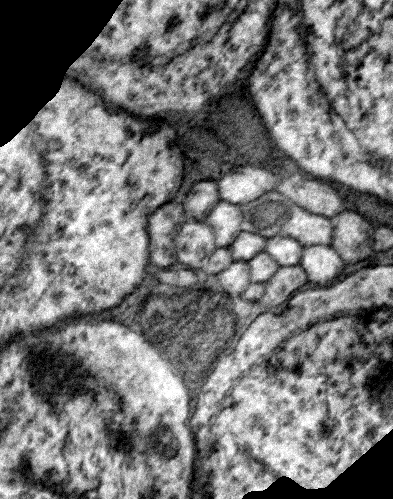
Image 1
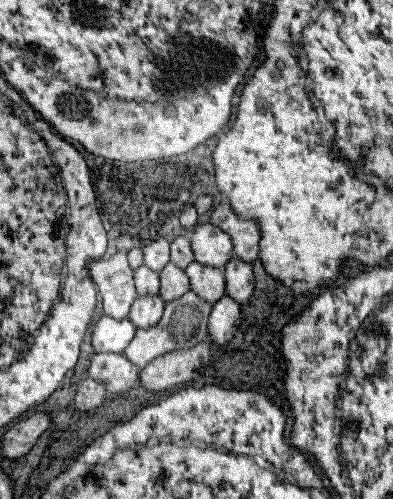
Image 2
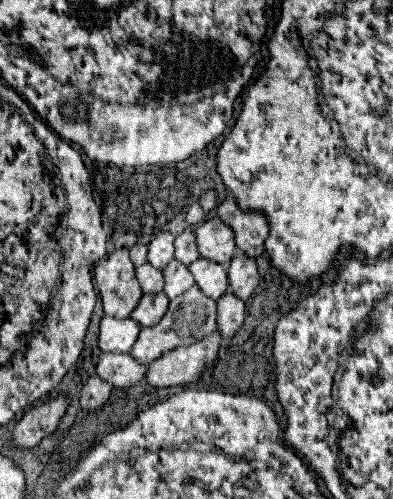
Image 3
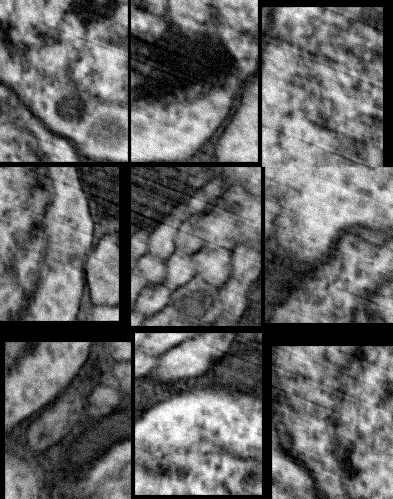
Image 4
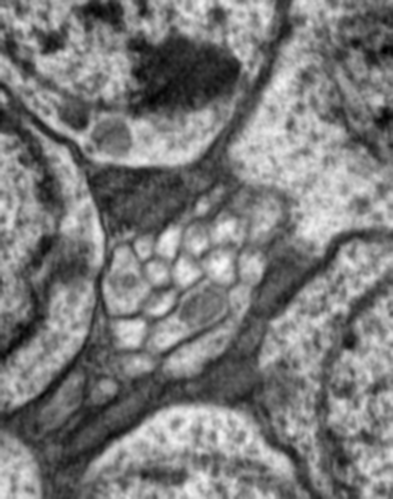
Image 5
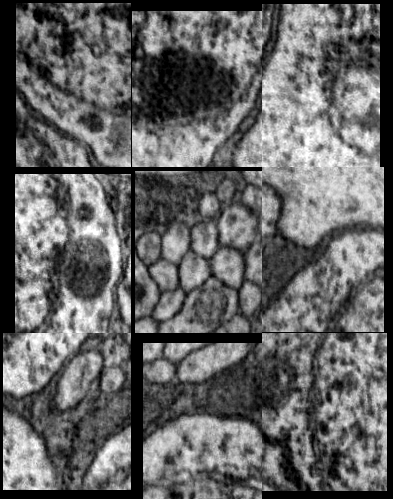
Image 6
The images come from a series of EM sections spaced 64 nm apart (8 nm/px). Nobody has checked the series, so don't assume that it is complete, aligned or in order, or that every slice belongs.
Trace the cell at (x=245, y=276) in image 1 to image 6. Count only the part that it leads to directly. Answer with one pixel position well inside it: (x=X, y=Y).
(x=176, y=243)

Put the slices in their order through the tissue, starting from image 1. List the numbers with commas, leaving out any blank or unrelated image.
1, 2, 3, 4, 5, 6

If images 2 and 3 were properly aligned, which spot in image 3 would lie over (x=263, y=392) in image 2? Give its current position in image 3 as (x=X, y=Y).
(x=263, y=392)

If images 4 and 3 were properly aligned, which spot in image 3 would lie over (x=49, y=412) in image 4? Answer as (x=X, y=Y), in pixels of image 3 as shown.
(x=44, y=403)

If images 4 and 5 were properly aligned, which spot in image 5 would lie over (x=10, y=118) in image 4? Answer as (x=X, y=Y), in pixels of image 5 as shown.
(x=13, y=122)

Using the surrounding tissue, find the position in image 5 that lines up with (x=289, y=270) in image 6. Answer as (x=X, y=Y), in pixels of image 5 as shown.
(x=298, y=272)

